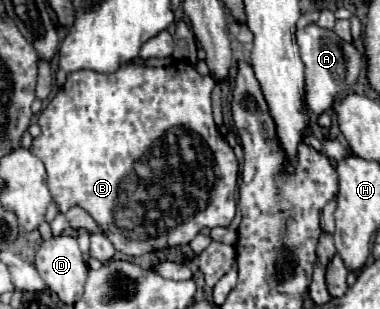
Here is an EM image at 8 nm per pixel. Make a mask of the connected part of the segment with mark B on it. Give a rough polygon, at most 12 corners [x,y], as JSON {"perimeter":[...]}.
{"perimeter":[[78,70],[38,116],[52,202],[134,258],[236,212],[214,80]]}

